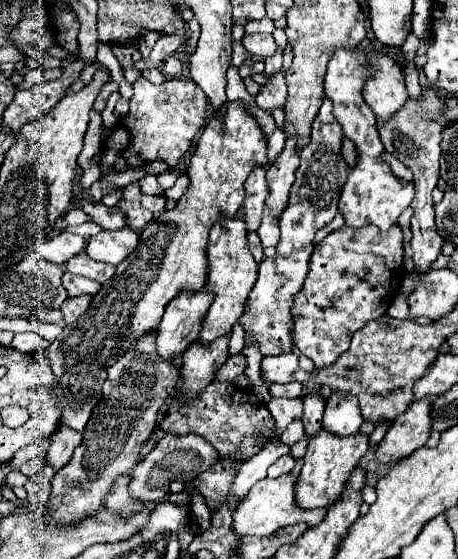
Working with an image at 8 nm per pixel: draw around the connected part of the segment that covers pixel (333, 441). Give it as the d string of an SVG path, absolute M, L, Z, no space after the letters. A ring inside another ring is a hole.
M321 429L319 437L311 441L303 457L305 463L295 481L295 505L301 509L317 509L335 503L341 497L347 479L351 477L353 469L359 465L367 449L369 449L369 441L361 433L355 433L351 437L331 437L331 433L323 433Z

